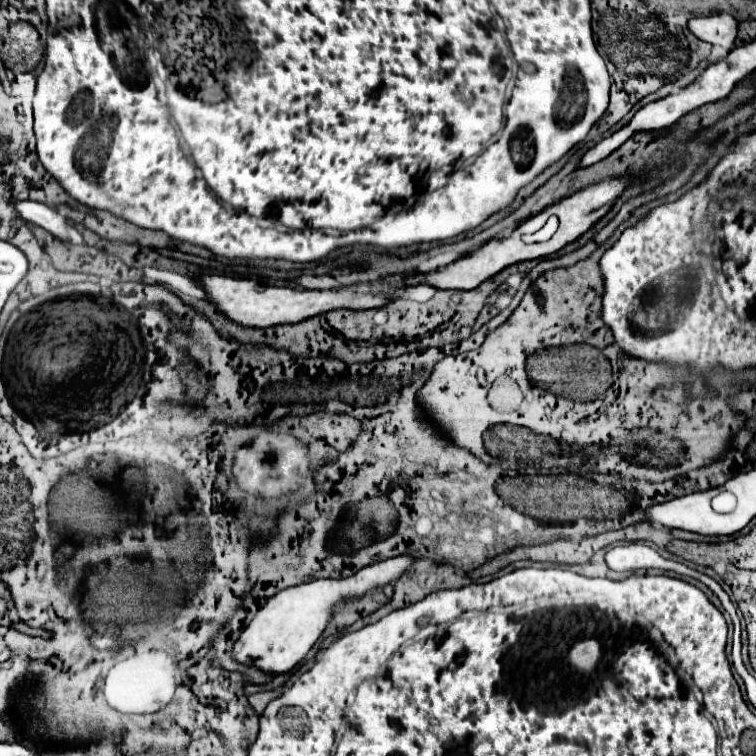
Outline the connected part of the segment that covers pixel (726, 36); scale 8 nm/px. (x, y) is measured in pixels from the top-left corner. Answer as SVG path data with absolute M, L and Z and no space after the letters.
M714 13L707 16L693 17L688 20L688 30L710 44L718 44L724 48L734 46L738 22L728 13Z

